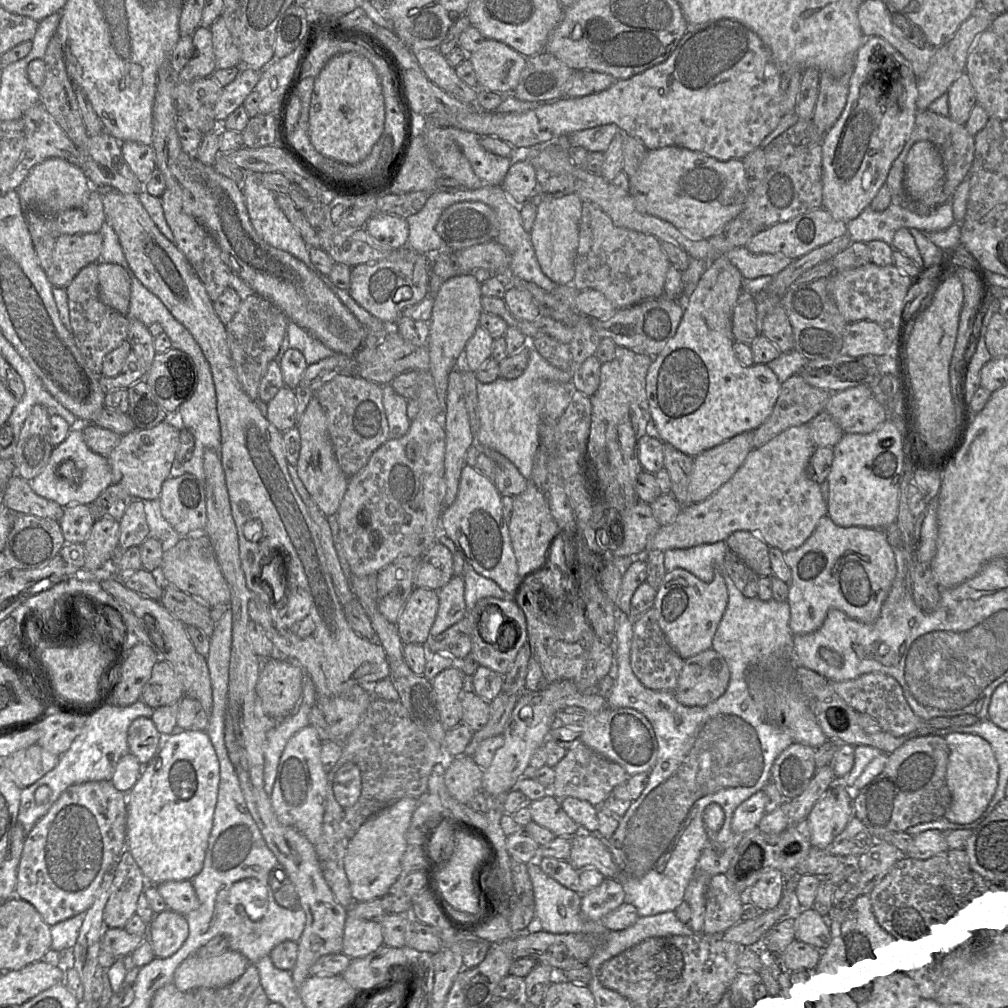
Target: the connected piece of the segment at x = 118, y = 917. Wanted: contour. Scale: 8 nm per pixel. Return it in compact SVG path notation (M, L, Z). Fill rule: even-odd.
M124 850L115 868L111 894L104 908L103 921L108 928L124 928L136 913L138 898L146 879L129 850Z

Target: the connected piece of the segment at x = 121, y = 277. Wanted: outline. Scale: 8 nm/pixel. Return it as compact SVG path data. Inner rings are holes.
M98 263L98 291L100 300L107 306L128 315L131 279L118 264Z

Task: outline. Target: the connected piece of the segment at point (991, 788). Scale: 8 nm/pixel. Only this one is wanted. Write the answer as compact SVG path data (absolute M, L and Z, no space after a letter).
M953 732L944 739L949 749L946 783L951 793L951 804L944 818L954 824L971 824L982 816L995 793L998 765L991 746L975 734Z

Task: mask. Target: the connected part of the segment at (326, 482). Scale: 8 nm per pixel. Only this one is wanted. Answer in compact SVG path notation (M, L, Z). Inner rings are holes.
M316 396L310 400L297 428L300 433L297 474L320 511L326 517L334 516L346 493L349 478L337 462L327 429L326 415Z

